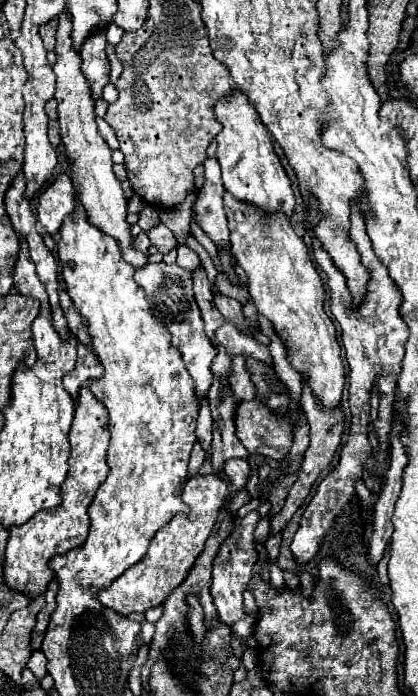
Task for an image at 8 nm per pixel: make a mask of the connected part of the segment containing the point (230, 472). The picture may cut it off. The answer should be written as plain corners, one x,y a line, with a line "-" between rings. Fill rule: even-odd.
231,459
223,467
227,475
230,487
233,490
240,490
246,487
247,478
250,473
250,466
246,459

